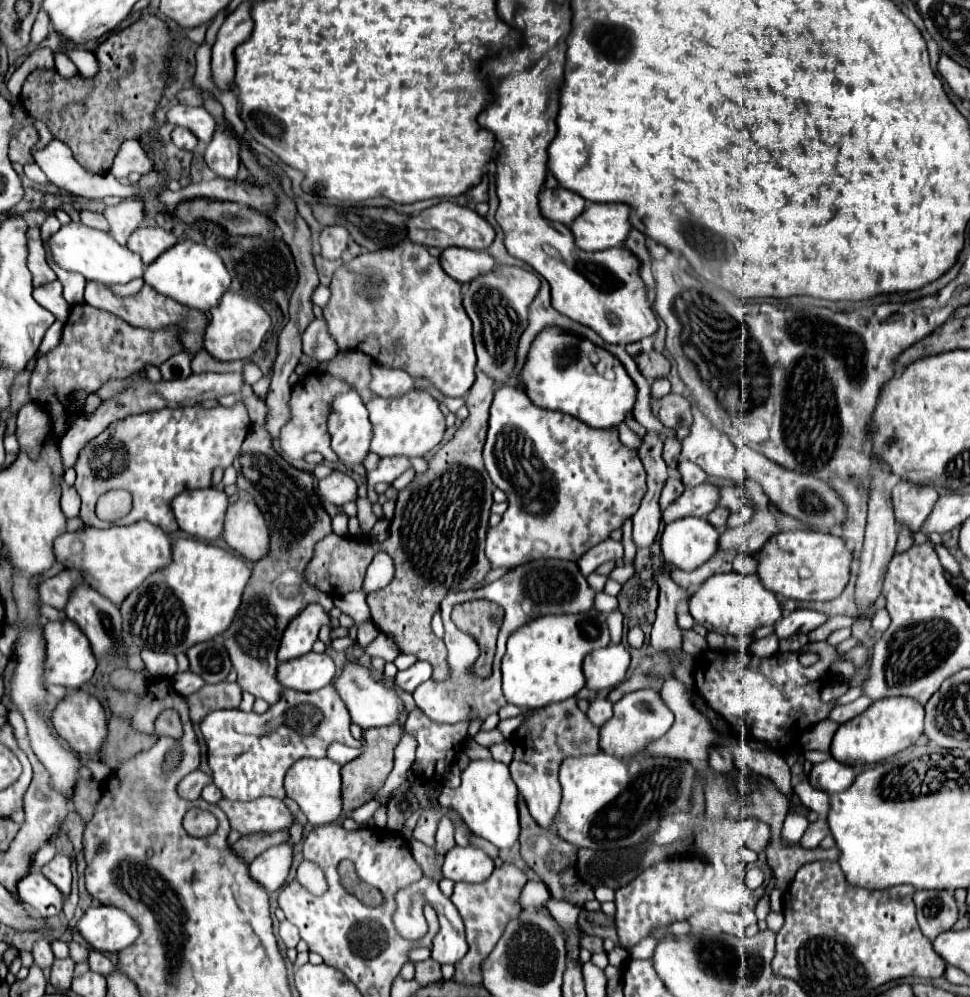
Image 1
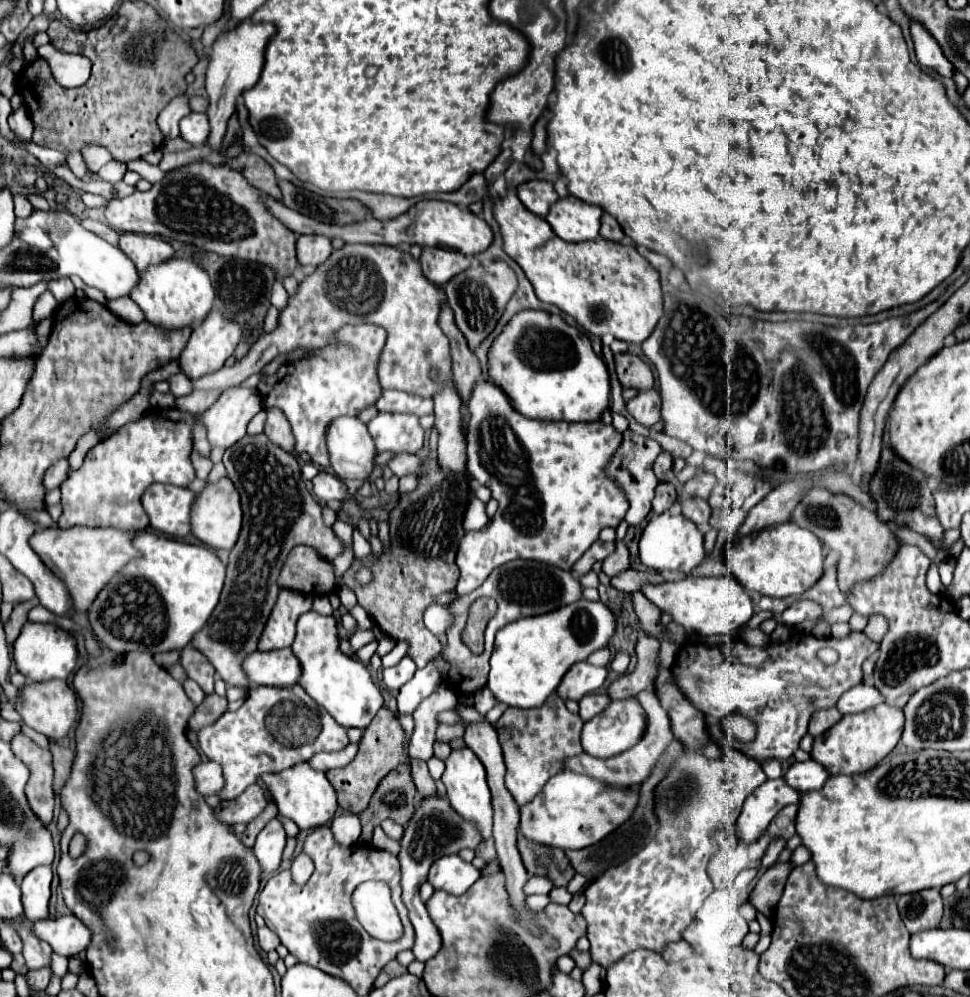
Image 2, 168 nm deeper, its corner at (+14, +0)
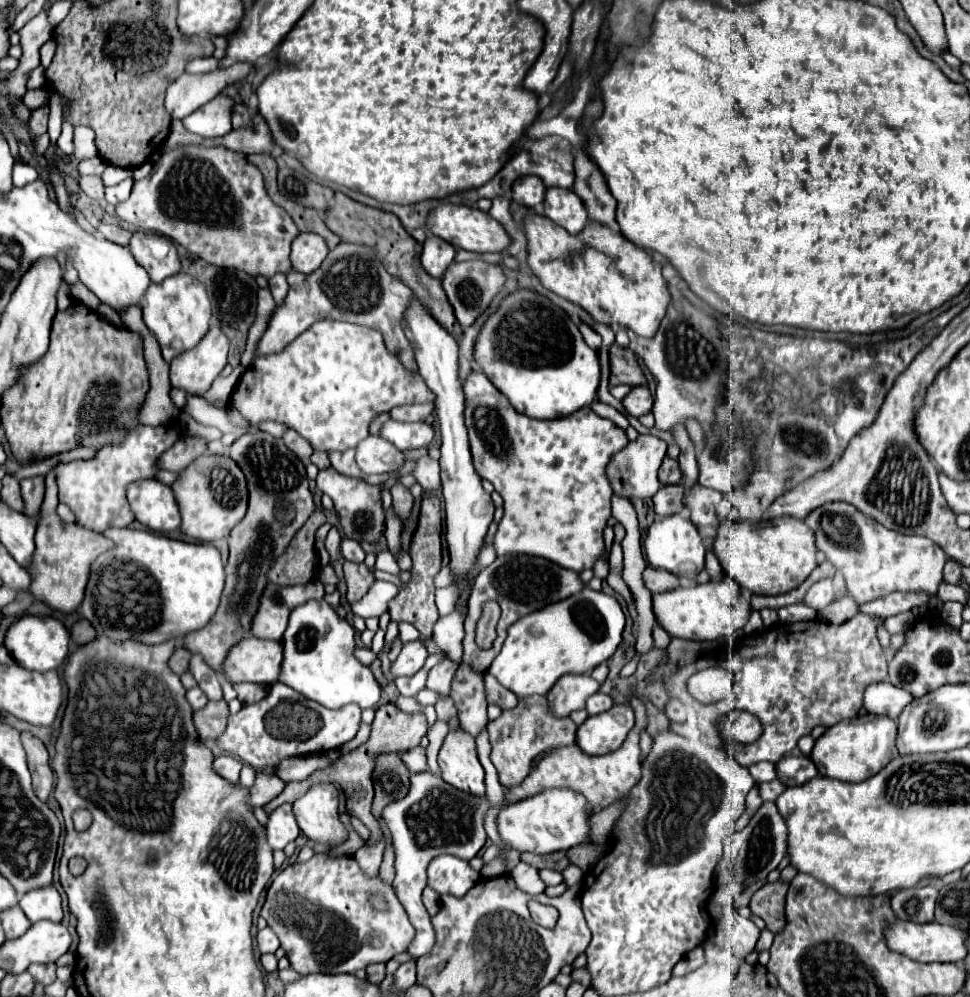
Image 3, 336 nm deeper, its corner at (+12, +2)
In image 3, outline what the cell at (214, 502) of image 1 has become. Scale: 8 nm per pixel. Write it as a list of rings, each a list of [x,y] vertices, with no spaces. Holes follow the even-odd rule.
[[[138,480],[128,486],[128,502],[140,524],[158,532],[180,528],[180,510],[174,490],[160,480]]]

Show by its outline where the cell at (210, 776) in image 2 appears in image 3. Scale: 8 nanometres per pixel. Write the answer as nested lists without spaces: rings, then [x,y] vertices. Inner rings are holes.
[[[220,754],[220,756],[214,758],[214,770],[216,770],[216,774],[220,774],[228,782],[238,782],[240,768],[242,768],[242,764],[236,758],[232,758],[232,756]]]

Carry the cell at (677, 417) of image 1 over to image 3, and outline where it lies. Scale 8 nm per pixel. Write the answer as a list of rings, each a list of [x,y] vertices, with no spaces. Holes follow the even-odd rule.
[[[636,386],[636,388],[632,388],[632,392],[622,400],[622,404],[624,404],[624,408],[626,408],[626,412],[628,412],[630,416],[640,418],[640,416],[652,412],[654,398],[652,398],[648,386]]]

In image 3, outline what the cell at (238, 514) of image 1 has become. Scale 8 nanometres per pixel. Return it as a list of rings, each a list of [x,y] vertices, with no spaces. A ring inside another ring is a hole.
[[[202,456],[180,472],[172,484],[176,488],[176,500],[180,500],[182,532],[200,542],[214,542],[228,538],[232,528],[244,518],[248,504],[248,490],[244,474],[234,460],[224,456]]]

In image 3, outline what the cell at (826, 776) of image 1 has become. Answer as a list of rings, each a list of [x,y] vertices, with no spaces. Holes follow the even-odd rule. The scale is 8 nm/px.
[[[802,754],[786,756],[784,760],[780,760],[780,764],[776,764],[776,772],[778,772],[780,782],[786,786],[800,786],[818,776],[814,762]]]

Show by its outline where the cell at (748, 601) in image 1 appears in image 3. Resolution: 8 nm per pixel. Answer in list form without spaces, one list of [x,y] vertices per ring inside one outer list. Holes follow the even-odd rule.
[[[732,578],[706,582],[696,586],[678,586],[674,590],[654,594],[654,614],[658,624],[676,638],[686,640],[716,640],[742,630],[750,618],[750,604],[742,600],[740,586]]]

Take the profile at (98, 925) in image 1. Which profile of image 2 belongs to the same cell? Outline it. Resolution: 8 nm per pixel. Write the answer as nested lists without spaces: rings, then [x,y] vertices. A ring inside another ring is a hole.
[[[72,914],[52,920],[38,920],[32,924],[32,934],[48,942],[54,954],[76,956],[90,944],[90,930]]]

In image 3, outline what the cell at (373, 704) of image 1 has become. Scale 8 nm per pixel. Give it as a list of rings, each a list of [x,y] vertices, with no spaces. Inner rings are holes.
[[[324,600],[306,602],[292,610],[288,630],[284,632],[280,682],[332,710],[344,708],[346,704],[358,704],[362,710],[374,708],[380,700],[380,684],[370,668],[354,658],[354,646],[354,628],[334,608]]]

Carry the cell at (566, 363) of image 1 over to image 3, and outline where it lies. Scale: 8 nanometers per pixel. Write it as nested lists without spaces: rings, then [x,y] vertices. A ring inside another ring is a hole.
[[[518,290],[504,298],[498,312],[494,312],[480,330],[474,348],[474,360],[484,368],[490,382],[510,400],[518,412],[538,420],[564,418],[590,406],[596,400],[600,386],[598,354],[584,342],[578,326],[570,320],[570,316],[536,292]]]

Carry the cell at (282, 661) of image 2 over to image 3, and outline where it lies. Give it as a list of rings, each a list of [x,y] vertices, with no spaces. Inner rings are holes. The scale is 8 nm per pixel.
[[[244,638],[232,652],[228,652],[228,660],[224,660],[224,676],[236,682],[256,682],[256,684],[274,684],[278,682],[282,668],[282,644],[260,640],[260,638]]]

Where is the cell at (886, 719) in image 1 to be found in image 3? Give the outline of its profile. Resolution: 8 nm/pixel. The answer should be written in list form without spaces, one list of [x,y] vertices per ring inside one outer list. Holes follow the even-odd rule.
[[[862,714],[862,716],[846,718],[830,726],[816,740],[810,760],[816,764],[820,776],[828,776],[844,782],[860,782],[880,772],[880,768],[884,768],[892,758],[898,756],[896,732],[898,732],[898,726],[888,716]]]

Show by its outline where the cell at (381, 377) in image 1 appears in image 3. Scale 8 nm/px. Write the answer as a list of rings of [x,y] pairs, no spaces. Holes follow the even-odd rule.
[[[424,402],[424,404],[404,404],[404,406],[396,406],[390,410],[390,416],[394,420],[402,420],[402,422],[418,422],[424,420],[428,414],[432,414],[432,402]]]

